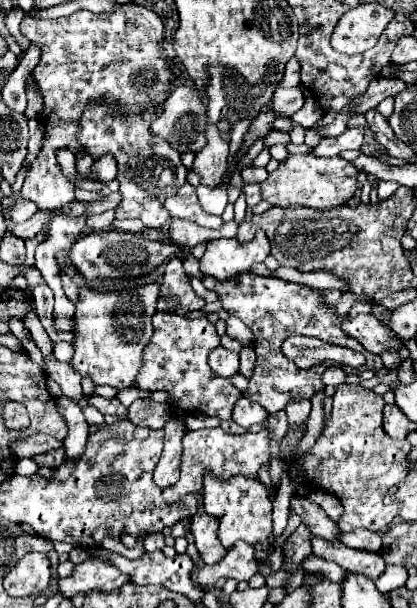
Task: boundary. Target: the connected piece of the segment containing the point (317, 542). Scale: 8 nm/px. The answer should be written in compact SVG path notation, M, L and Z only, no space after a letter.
M317 536L311 542L313 542L315 556L321 556L329 562L335 562L347 572L365 574L367 578L375 580L385 570L385 560L381 558L379 552L373 554L369 550L353 550L341 542L329 542L329 540L323 540Z

